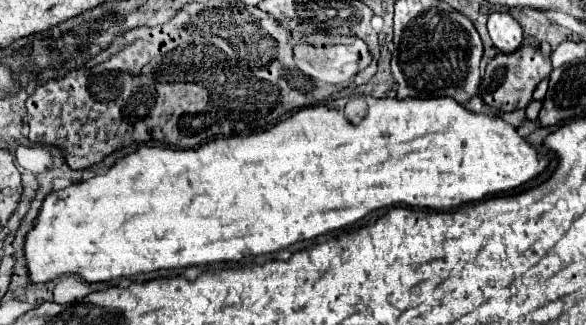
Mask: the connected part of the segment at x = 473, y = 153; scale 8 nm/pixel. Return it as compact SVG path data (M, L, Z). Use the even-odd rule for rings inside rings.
M362 96L368 104L368 112L362 122L350 124L344 116L344 106L348 98L338 98L328 102L328 106L310 106L294 112L290 118L278 122L266 132L250 134L250 136L230 136L230 138L216 138L210 140L198 148L138 148L132 154L126 154L114 162L114 166L102 174L94 176L84 182L74 182L66 186L64 190L52 192L44 198L42 208L38 212L38 218L34 220L30 232L24 240L24 260L28 266L28 278L32 284L42 284L54 278L60 278L64 274L76 274L86 282L108 282L116 278L130 278L134 274L142 272L154 272L154 270L170 270L170 268L184 268L184 266L198 266L198 264L210 264L210 262L228 262L228 260L242 260L246 256L258 256L276 252L280 248L286 248L298 240L310 240L320 234L340 230L344 226L350 226L364 218L368 212L386 208L386 206L412 206L412 208L434 208L434 210L450 210L468 202L484 200L486 196L500 194L514 190L528 180L536 178L548 164L548 158L538 158L538 152L516 132L514 126L506 124L504 120L496 120L486 114L476 114L460 106L454 98L442 96L442 98L374 98L374 96Z

